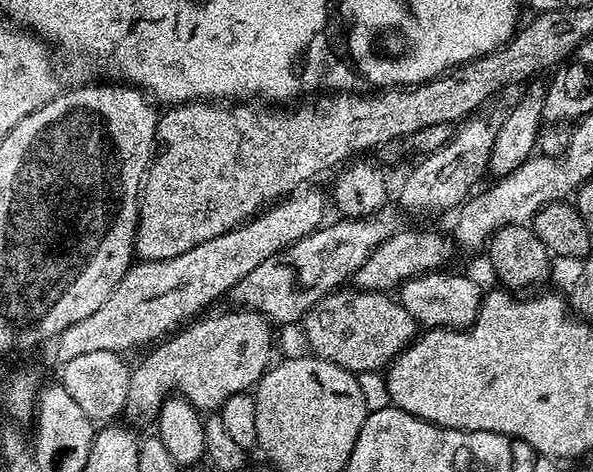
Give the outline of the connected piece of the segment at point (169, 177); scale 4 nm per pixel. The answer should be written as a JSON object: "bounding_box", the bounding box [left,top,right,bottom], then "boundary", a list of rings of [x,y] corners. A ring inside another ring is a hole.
{"bounding_box":[136,90,369,261],"boundary":[[[345,90],[340,94],[330,96],[333,96],[330,100],[317,100],[314,104],[301,102],[296,106],[286,107],[289,108],[286,112],[281,109],[284,107],[266,106],[261,102],[233,103],[214,102],[213,100],[191,100],[165,110],[169,112],[162,111],[157,122],[157,144],[159,147],[156,149],[155,155],[152,157],[147,169],[141,193],[141,219],[137,222],[136,255],[142,261],[175,258],[177,255],[181,255],[185,251],[189,251],[193,247],[213,239],[215,236],[221,236],[224,232],[233,231],[234,228],[244,224],[247,218],[258,215],[266,207],[265,202],[269,199],[269,201],[274,199],[272,196],[276,192],[285,192],[281,194],[290,193],[293,189],[301,186],[296,186],[296,184],[301,184],[304,180],[323,171],[328,164],[333,164],[336,160],[346,161],[349,158],[349,148],[353,148],[353,144],[361,144],[361,140],[365,140],[365,147],[369,150],[369,108],[367,108],[367,120],[365,120],[365,124],[363,124],[363,112],[365,112],[365,108],[361,108],[361,104],[359,104],[359,110],[355,108],[355,102],[369,102],[369,94],[358,94],[353,90]]]}

